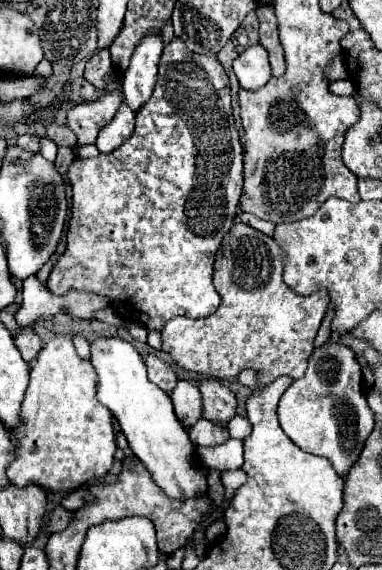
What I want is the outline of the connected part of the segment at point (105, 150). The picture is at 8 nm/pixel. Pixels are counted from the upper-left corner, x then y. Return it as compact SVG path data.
M122 104L112 122L100 130L96 148L102 154L110 154L116 148L120 148L128 140L128 136L132 136L132 132L134 132L134 112L126 104Z

